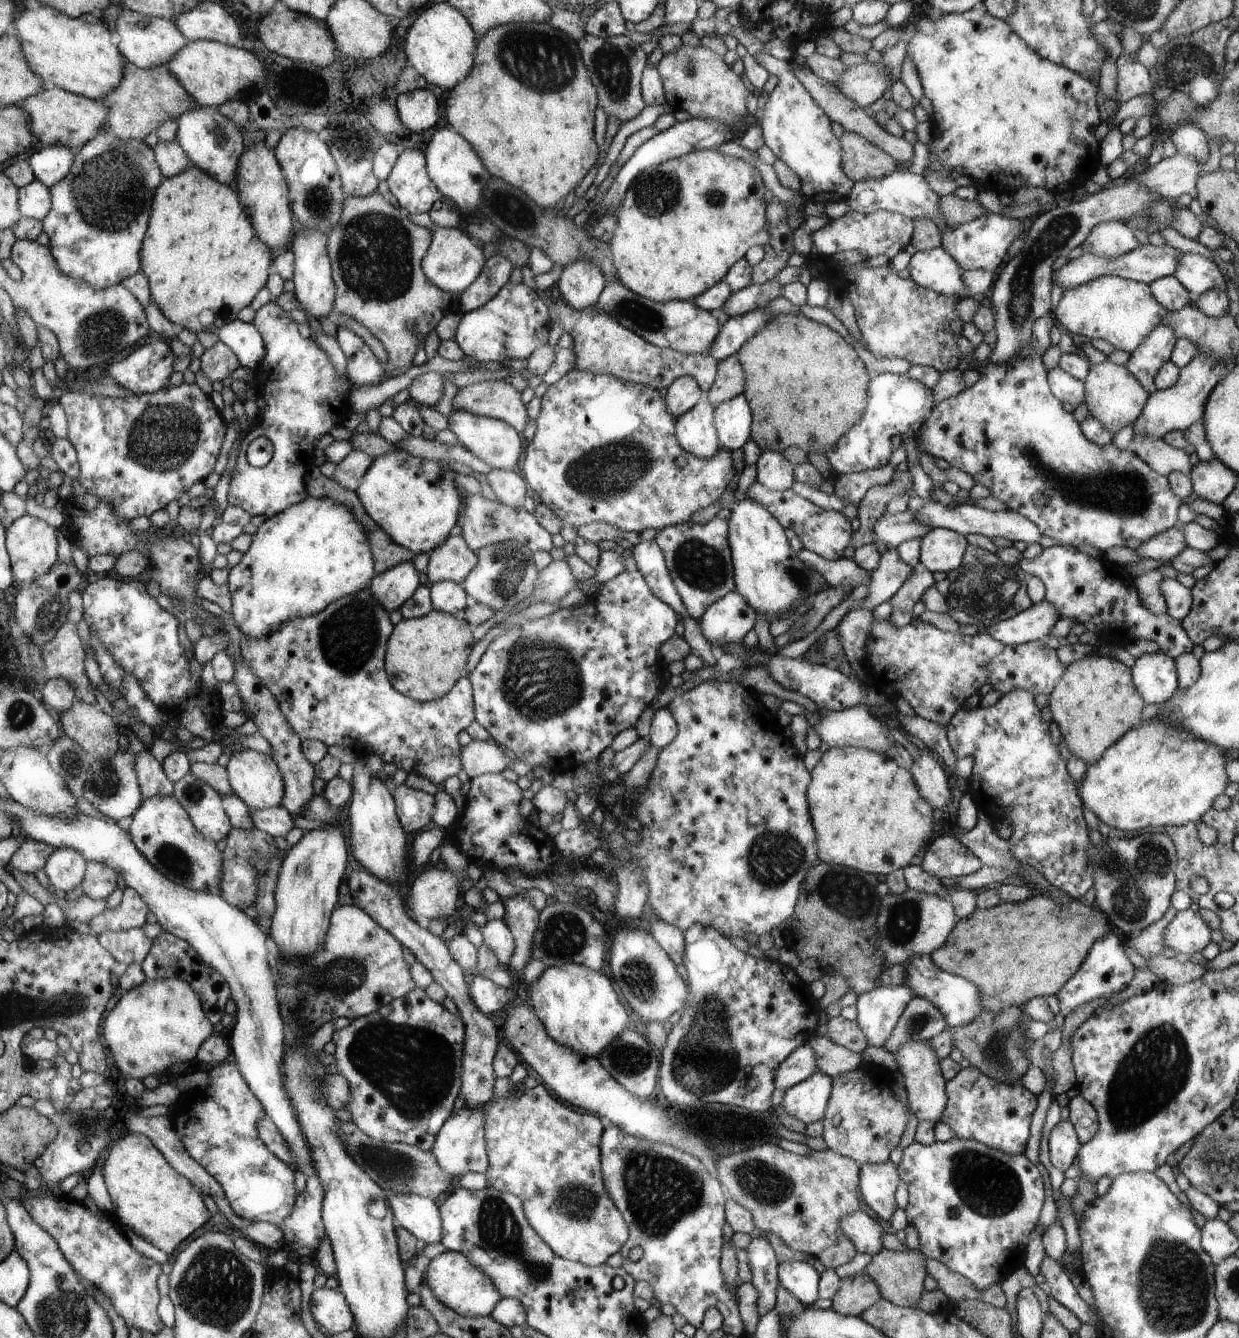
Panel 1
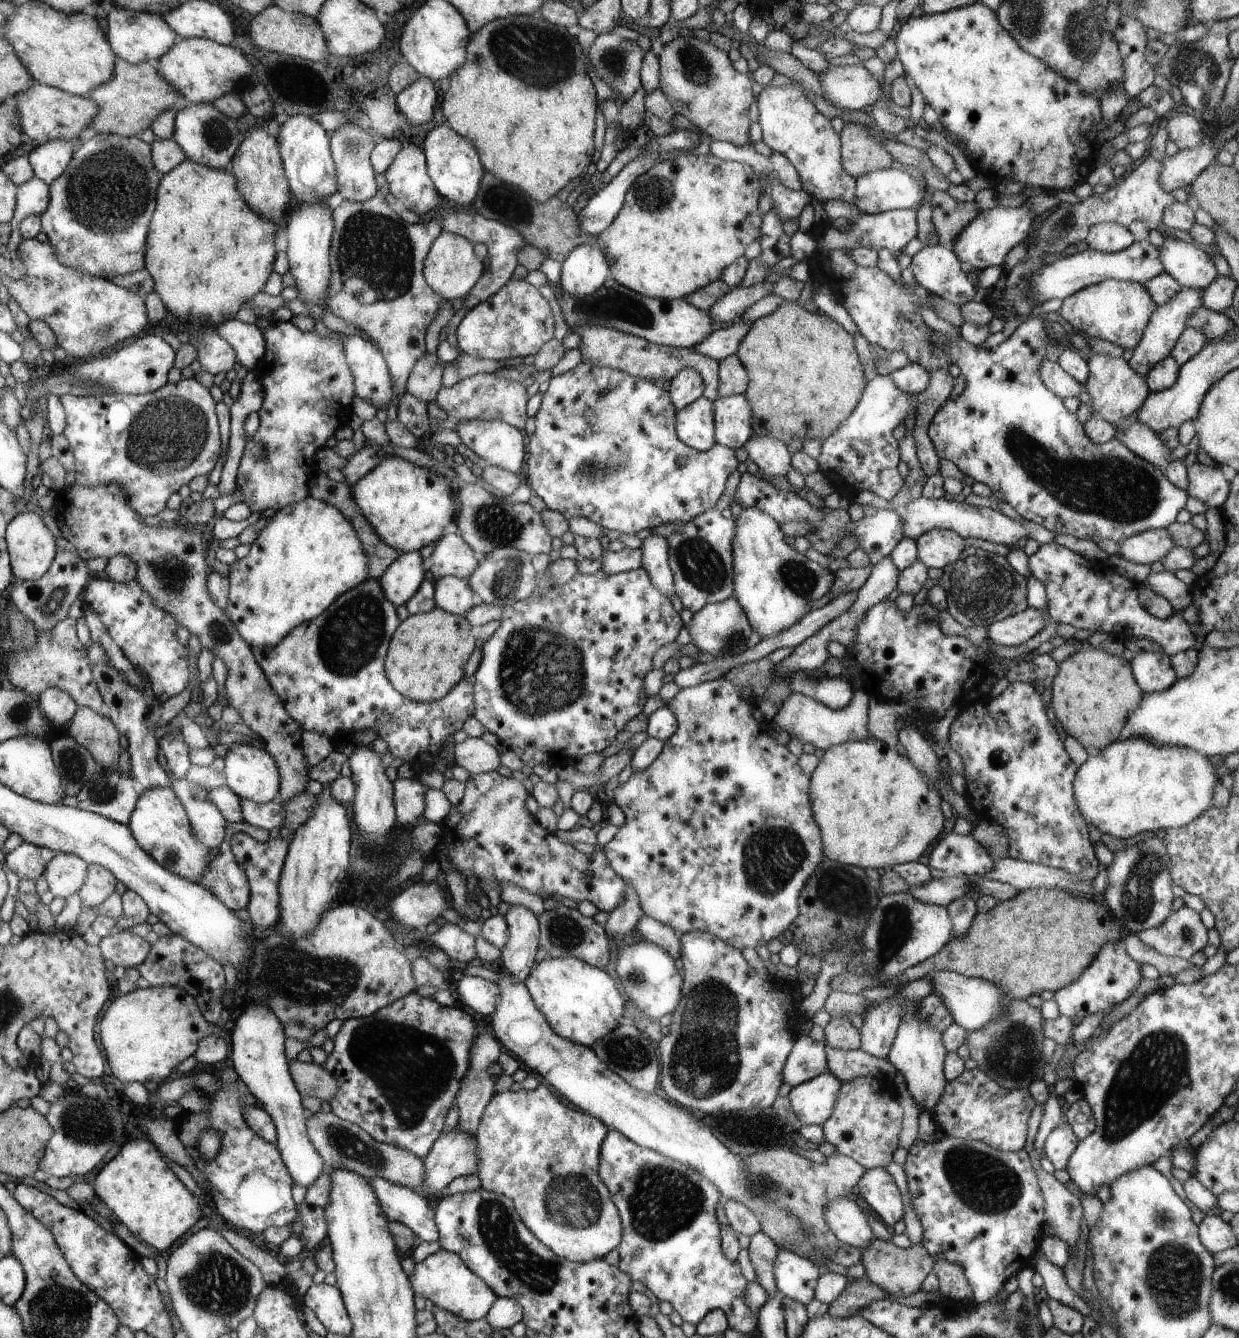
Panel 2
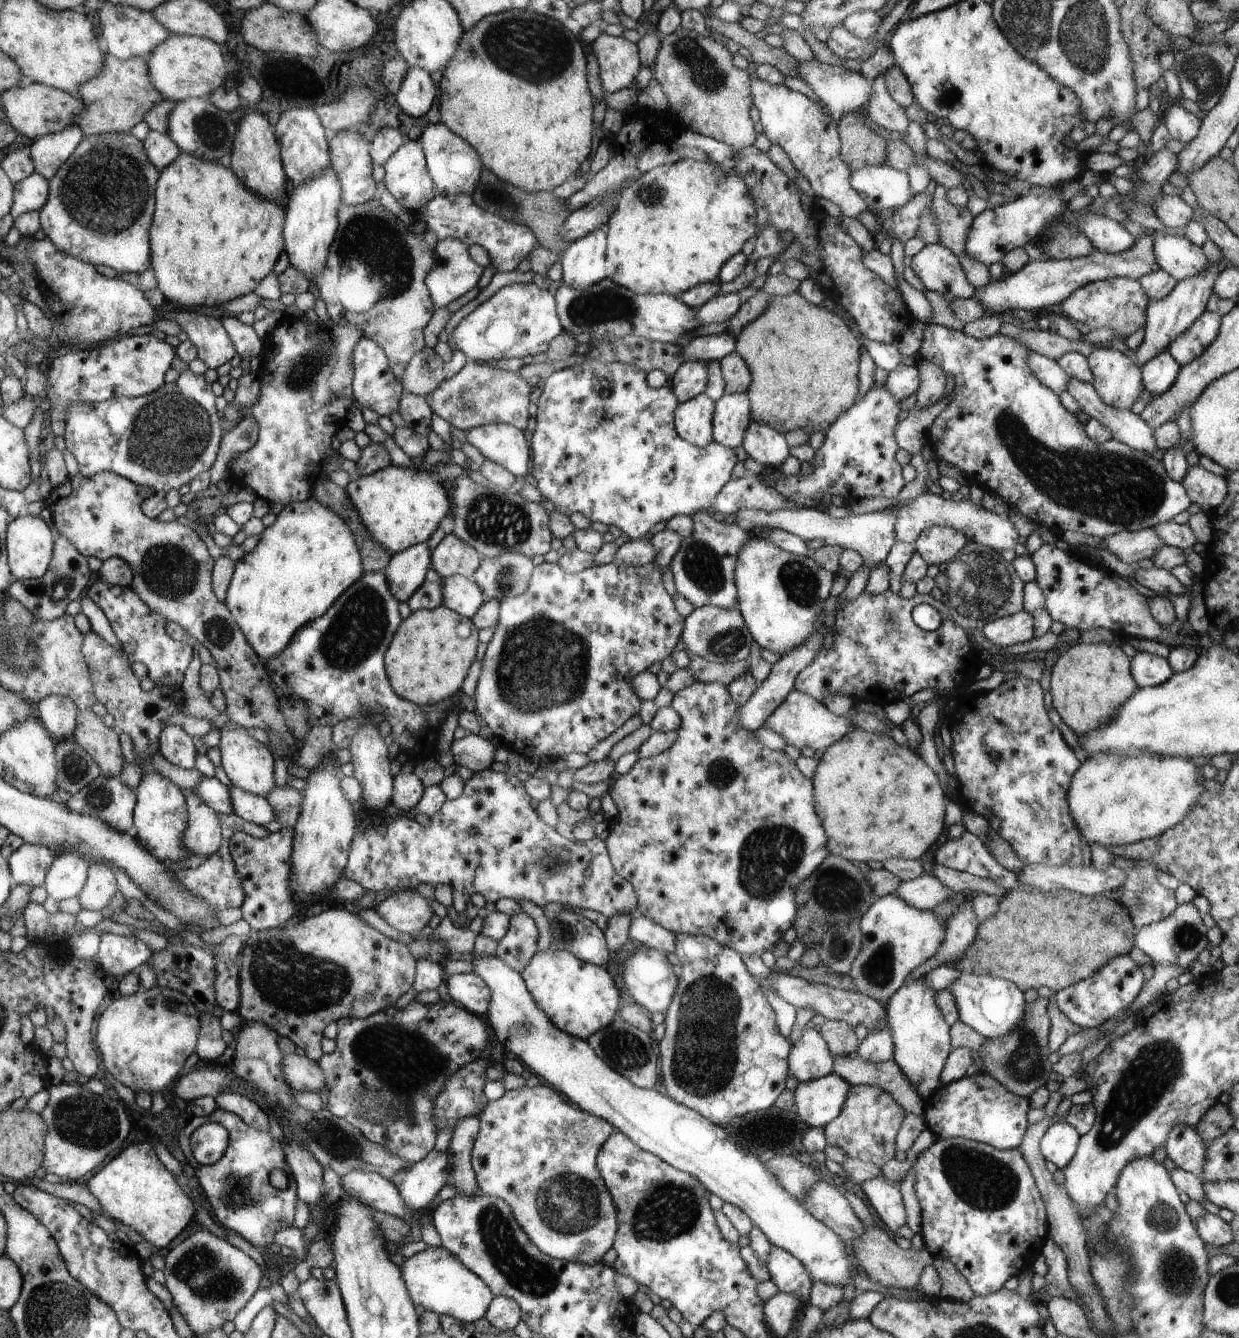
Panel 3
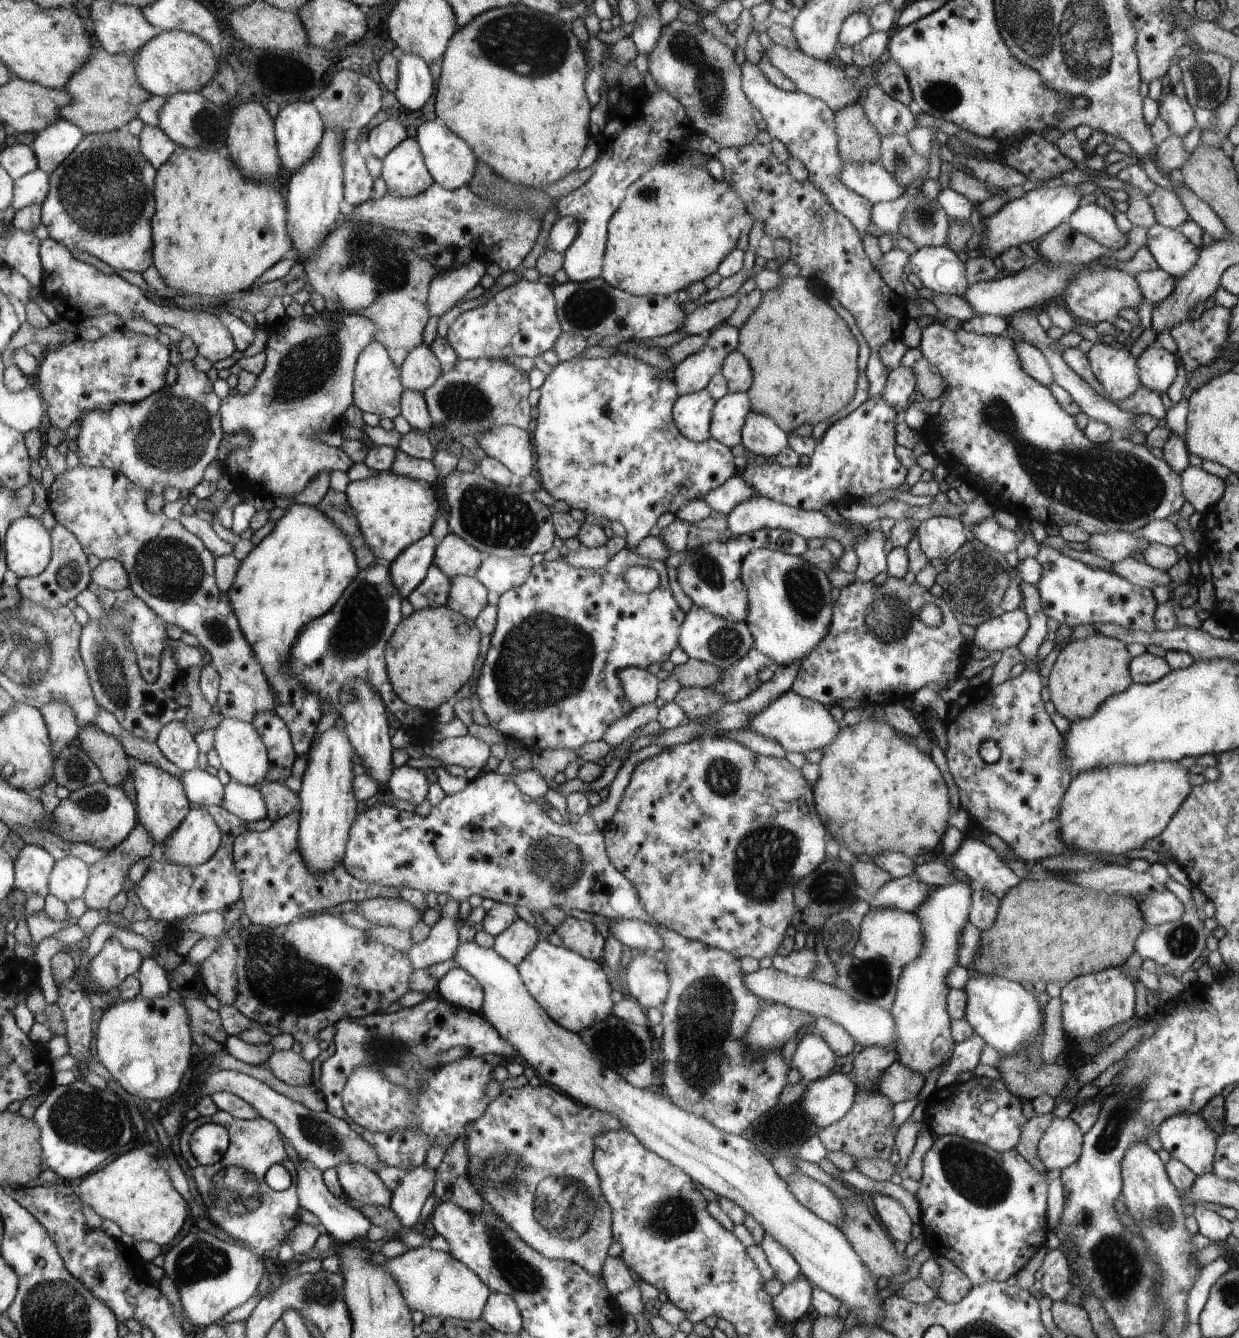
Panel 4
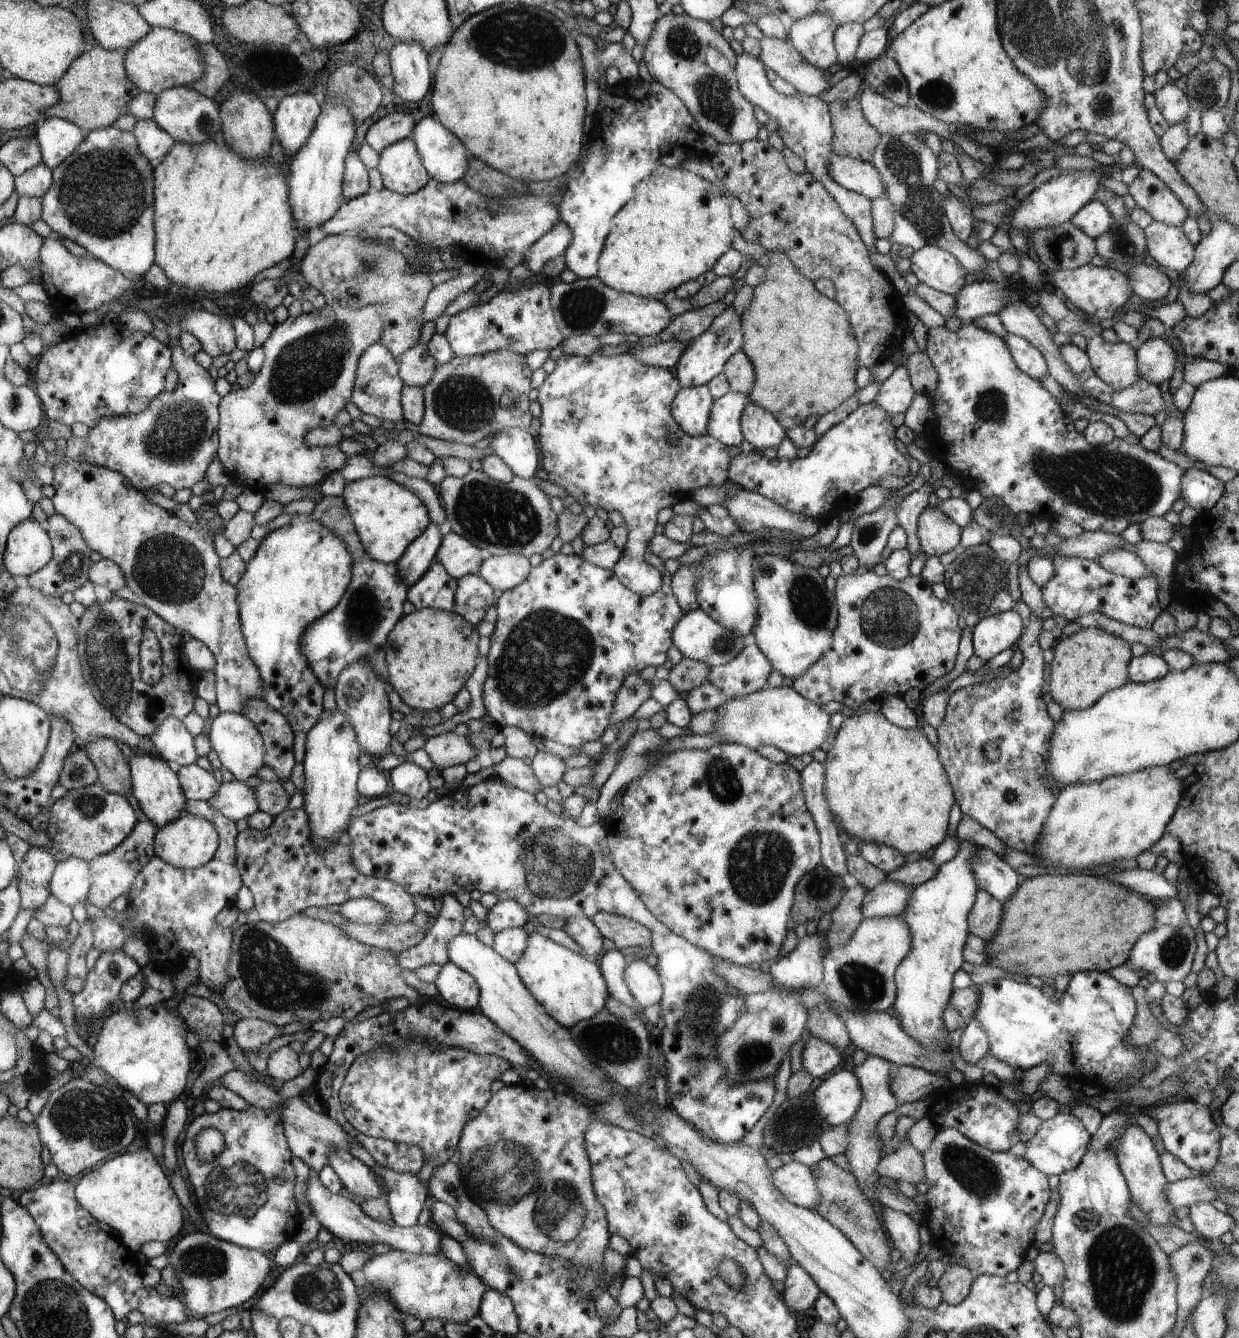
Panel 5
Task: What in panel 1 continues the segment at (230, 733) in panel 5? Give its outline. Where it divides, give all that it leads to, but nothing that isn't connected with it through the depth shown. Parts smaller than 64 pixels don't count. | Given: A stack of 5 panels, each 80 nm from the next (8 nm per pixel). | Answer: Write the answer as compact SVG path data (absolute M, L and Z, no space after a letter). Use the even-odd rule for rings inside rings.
M245 748L238 754L232 754L225 768L232 789L249 808L265 810L266 808L282 806L285 798L283 774L268 754L260 754Z

